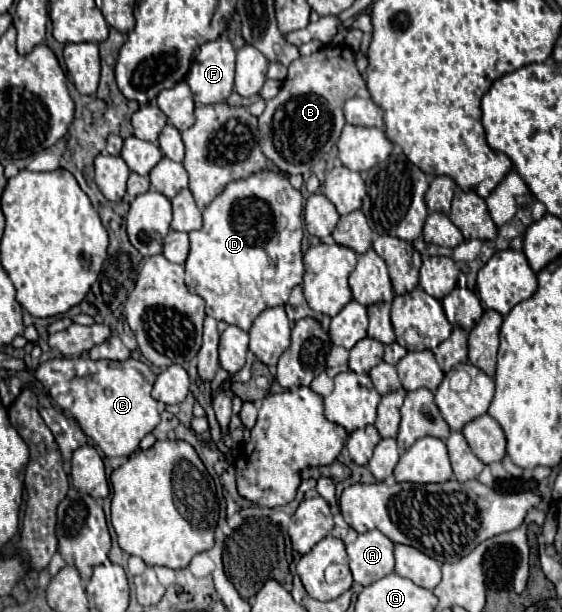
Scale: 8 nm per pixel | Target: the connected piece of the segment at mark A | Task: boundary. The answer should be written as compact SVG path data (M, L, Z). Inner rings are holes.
M380 530L364 532L346 546L354 582L370 586L394 572L394 542Z

